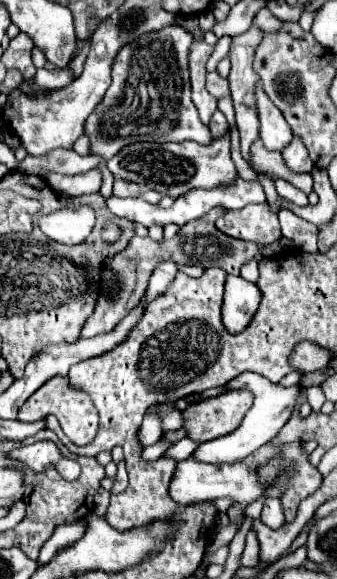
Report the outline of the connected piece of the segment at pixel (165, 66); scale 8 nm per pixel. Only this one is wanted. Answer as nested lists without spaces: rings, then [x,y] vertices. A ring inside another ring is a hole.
[[[164,28],[158,32],[150,32],[146,36],[136,38],[126,44],[112,66],[112,84],[106,90],[104,100],[86,120],[86,134],[90,138],[92,154],[100,154],[104,162],[112,158],[122,146],[132,142],[184,142],[194,140],[198,144],[208,146],[212,142],[210,128],[204,126],[198,118],[198,110],[190,100],[190,78],[188,78],[188,50],[194,36],[182,28]]]

